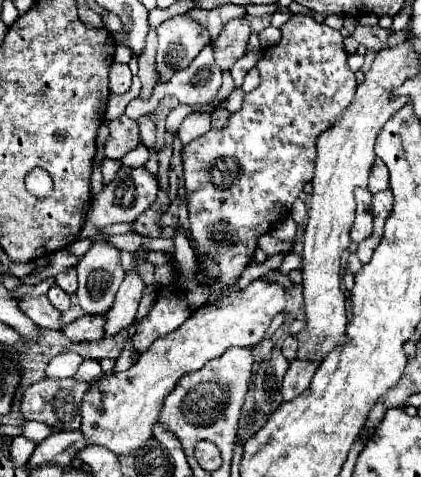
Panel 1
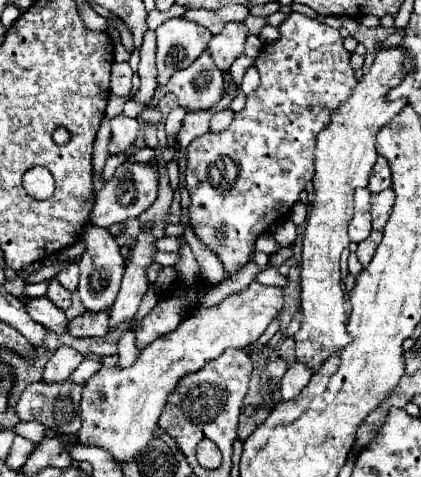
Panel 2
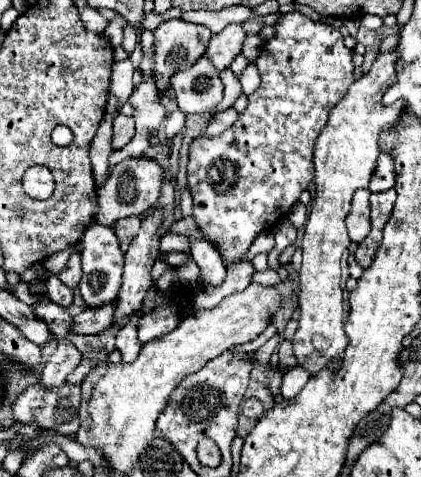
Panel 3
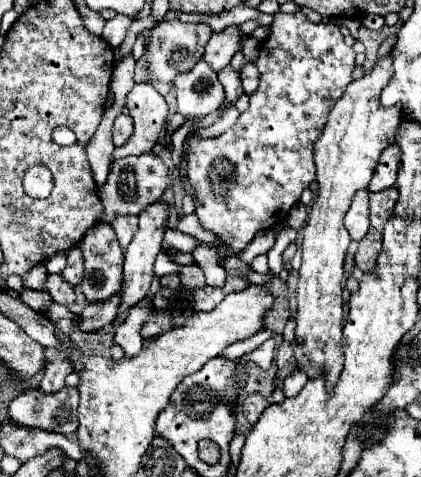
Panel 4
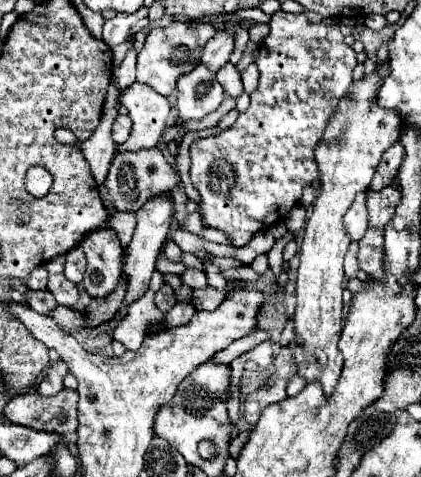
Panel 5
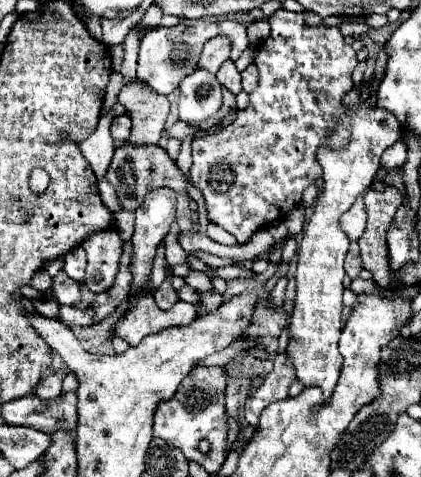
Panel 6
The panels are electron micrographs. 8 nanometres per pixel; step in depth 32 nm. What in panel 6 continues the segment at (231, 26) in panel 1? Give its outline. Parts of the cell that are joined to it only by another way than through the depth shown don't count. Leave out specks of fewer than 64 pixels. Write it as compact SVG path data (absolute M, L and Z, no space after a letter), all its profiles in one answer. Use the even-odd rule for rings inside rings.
M220 34L220 36L212 38L210 42L206 42L198 66L210 70L212 74L216 74L218 68L230 58L230 50L232 50L230 38L226 38L224 34Z

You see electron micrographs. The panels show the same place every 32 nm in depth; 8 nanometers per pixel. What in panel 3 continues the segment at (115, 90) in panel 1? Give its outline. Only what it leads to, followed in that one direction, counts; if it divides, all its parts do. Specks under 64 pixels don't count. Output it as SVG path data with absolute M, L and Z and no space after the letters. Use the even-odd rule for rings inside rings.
M124 60L124 62L116 62L112 66L112 82L110 82L110 94L114 94L120 100L120 106L130 98L134 84L132 84L132 62Z

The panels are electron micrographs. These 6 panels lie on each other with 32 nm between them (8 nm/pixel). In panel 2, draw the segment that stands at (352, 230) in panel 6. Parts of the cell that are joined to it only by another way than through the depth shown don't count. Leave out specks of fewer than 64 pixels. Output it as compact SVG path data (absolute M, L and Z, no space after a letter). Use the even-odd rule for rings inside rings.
M358 188L354 194L354 218L350 222L350 240L352 242L362 242L370 236L372 232L372 218L370 218L370 190L368 188Z

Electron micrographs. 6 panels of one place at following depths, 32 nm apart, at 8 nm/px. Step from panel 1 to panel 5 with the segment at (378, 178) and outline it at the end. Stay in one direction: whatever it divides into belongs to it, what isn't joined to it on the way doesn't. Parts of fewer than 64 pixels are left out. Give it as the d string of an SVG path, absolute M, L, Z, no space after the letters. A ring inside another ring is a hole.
M396 142L394 146L390 146L384 154L382 154L382 160L378 164L378 170L372 178L372 184L370 184L370 190L378 192L382 188L386 188L388 184L392 184L396 180L396 172L398 172L398 166L402 164L402 158L404 158L404 148L400 142Z

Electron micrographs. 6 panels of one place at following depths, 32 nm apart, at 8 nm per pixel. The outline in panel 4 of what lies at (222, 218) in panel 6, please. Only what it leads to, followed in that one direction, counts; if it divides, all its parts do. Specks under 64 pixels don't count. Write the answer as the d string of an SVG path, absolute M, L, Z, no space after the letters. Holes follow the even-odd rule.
M302 12L274 16L272 34L264 40L256 66L260 70L260 86L250 94L250 106L240 114L238 122L218 138L192 138L188 150L188 180L194 190L194 214L204 230L216 234L220 244L228 250L226 256L238 256L252 238L286 220L286 212L300 200L304 188L316 178L312 148L336 96L342 98L346 86L352 82L356 52L344 44L336 24L314 24Z

